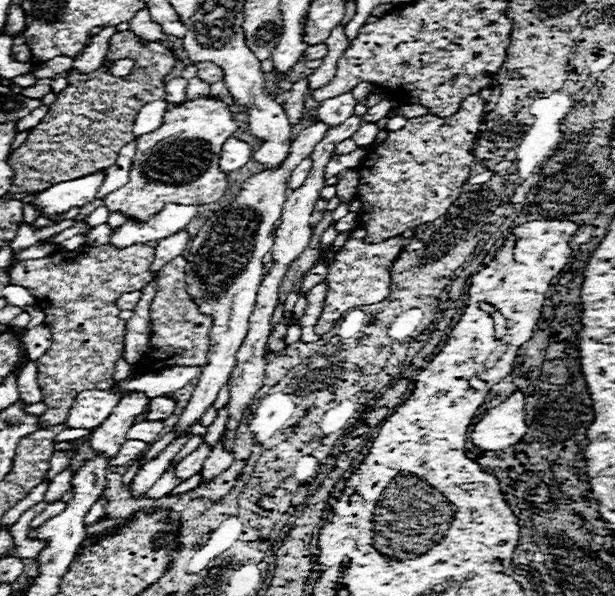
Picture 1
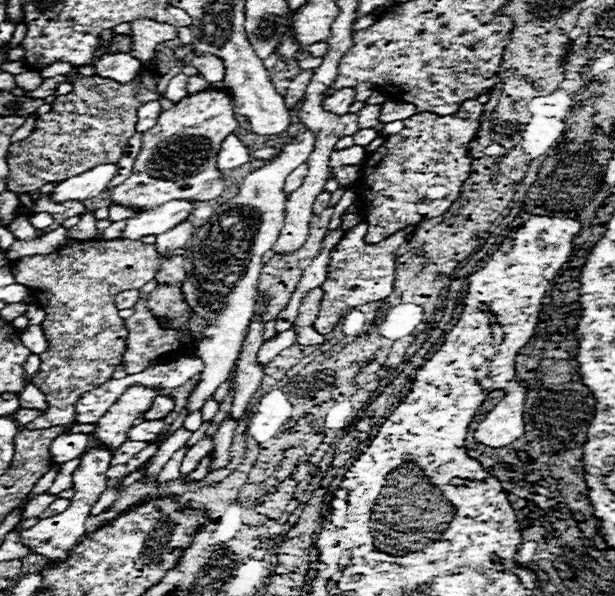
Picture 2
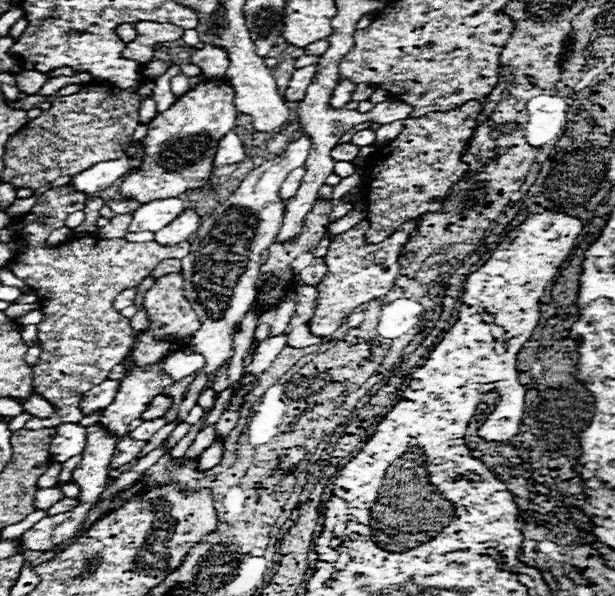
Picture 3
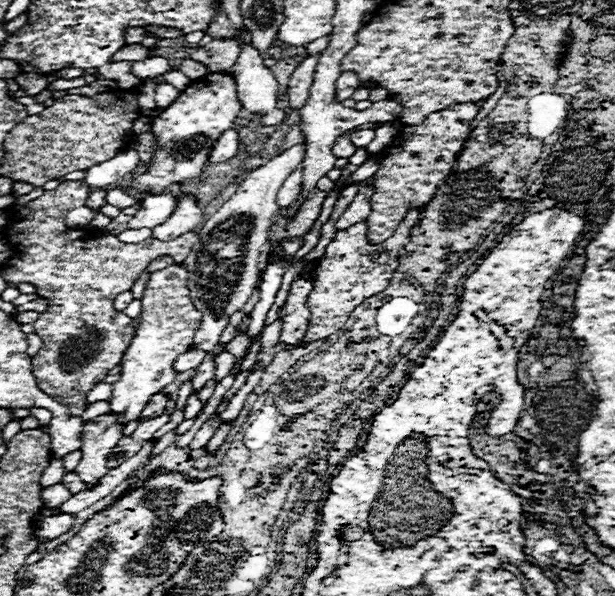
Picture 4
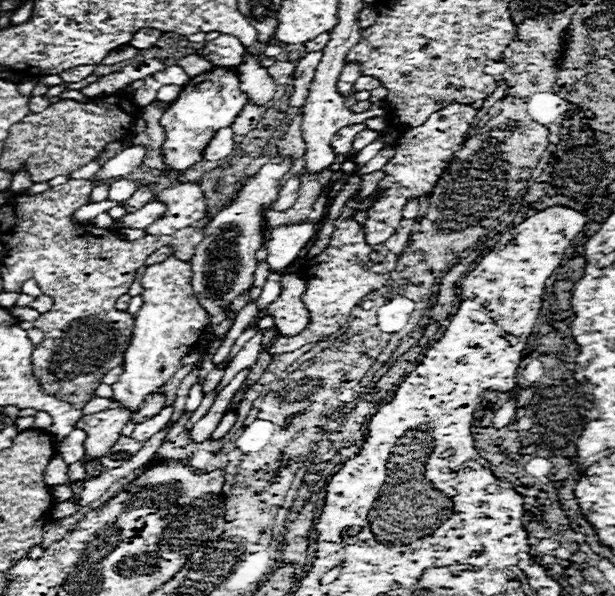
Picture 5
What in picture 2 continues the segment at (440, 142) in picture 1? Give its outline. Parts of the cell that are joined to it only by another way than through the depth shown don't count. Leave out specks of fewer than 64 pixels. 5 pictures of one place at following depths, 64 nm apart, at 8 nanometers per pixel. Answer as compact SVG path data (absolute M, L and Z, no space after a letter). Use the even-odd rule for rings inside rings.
M472 98L450 116L424 112L414 114L404 120L404 130L388 136L386 142L366 158L362 164L364 182L372 184L358 186L362 218L368 224L364 242L376 244L398 230L442 216L450 208L450 204L458 198L464 180L472 172L468 144L480 128L482 112L484 106Z

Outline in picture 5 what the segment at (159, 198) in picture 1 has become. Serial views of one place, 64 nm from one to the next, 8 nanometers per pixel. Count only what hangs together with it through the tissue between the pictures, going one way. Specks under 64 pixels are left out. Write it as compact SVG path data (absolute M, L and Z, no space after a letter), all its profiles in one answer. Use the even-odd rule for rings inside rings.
M212 68L192 78L160 118L160 126L166 134L162 144L162 160L168 166L168 172L184 172L200 162L208 140L212 140L216 130L232 126L244 106L246 94L240 92L238 76L230 68Z

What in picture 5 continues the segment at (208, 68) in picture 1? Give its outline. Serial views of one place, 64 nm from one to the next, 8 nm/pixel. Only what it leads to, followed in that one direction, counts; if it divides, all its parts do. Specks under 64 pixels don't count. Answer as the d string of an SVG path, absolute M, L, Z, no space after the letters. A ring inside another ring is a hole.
M220 34L216 40L208 42L202 50L198 50L202 58L206 58L214 68L216 66L238 66L242 62L244 46L236 36Z

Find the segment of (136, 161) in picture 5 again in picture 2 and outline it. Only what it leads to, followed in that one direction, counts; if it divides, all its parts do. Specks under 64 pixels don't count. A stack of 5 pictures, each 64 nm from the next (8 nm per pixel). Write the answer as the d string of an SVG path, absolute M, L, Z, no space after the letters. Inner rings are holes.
M100 164L84 174L78 174L74 178L68 178L60 184L54 186L54 190L50 192L50 200L60 204L60 202L68 202L68 200L90 200L96 198L106 184L114 178L114 174L118 172L116 164Z

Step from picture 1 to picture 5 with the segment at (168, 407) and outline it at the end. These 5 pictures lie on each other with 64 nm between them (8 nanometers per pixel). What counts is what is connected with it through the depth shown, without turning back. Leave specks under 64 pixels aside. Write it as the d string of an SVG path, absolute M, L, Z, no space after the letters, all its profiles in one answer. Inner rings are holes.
M150 394L146 400L144 400L144 404L140 406L140 410L132 416L132 422L144 422L146 418L152 418L152 416L156 416L166 404L164 404L164 394Z

